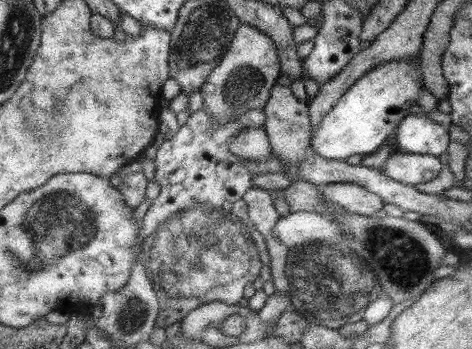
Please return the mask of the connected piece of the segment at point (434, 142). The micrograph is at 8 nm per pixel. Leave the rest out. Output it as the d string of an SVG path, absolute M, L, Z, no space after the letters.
M407 114L395 132L397 148L405 153L439 156L450 142L447 131L433 120L419 114Z

